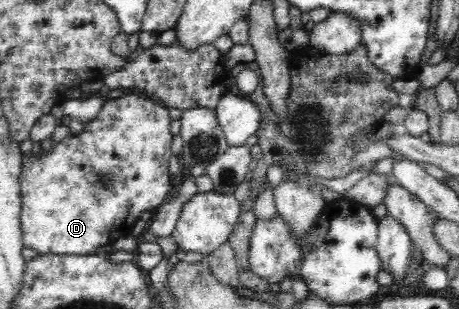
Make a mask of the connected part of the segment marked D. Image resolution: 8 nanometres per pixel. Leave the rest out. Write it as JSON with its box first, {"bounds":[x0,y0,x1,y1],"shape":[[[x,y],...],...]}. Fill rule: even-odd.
{"bounds":[20,92,171,255],"shape":[[[131,92],[116,99],[105,99],[103,107],[98,116],[88,124],[77,135],[69,134],[60,144],[53,144],[48,156],[23,156],[24,164],[20,173],[20,226],[22,231],[22,243],[24,248],[36,251],[37,255],[58,254],[58,255],[90,255],[100,251],[105,245],[114,243],[122,237],[131,234],[132,227],[140,219],[140,214],[145,210],[154,211],[169,196],[171,190],[170,172],[168,172],[168,160],[170,160],[170,133],[169,109],[162,103],[156,102],[154,98],[145,93]]]}

